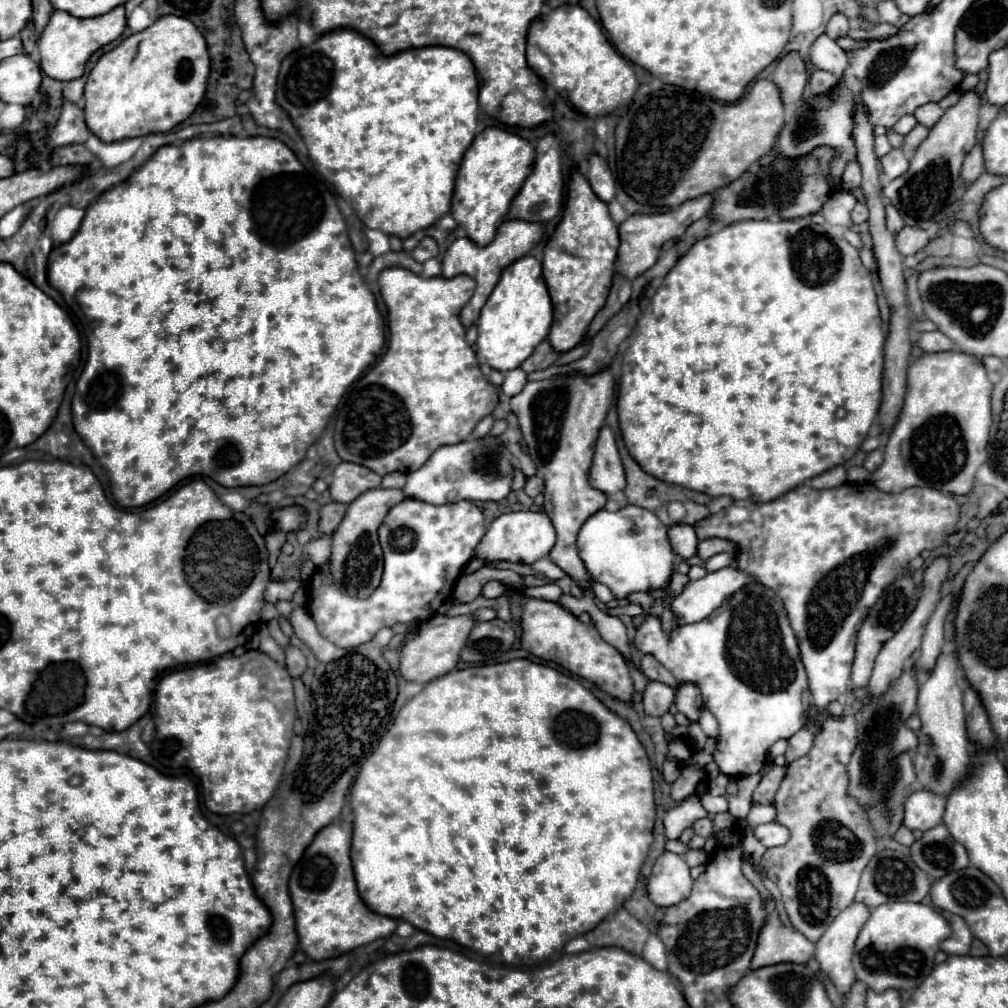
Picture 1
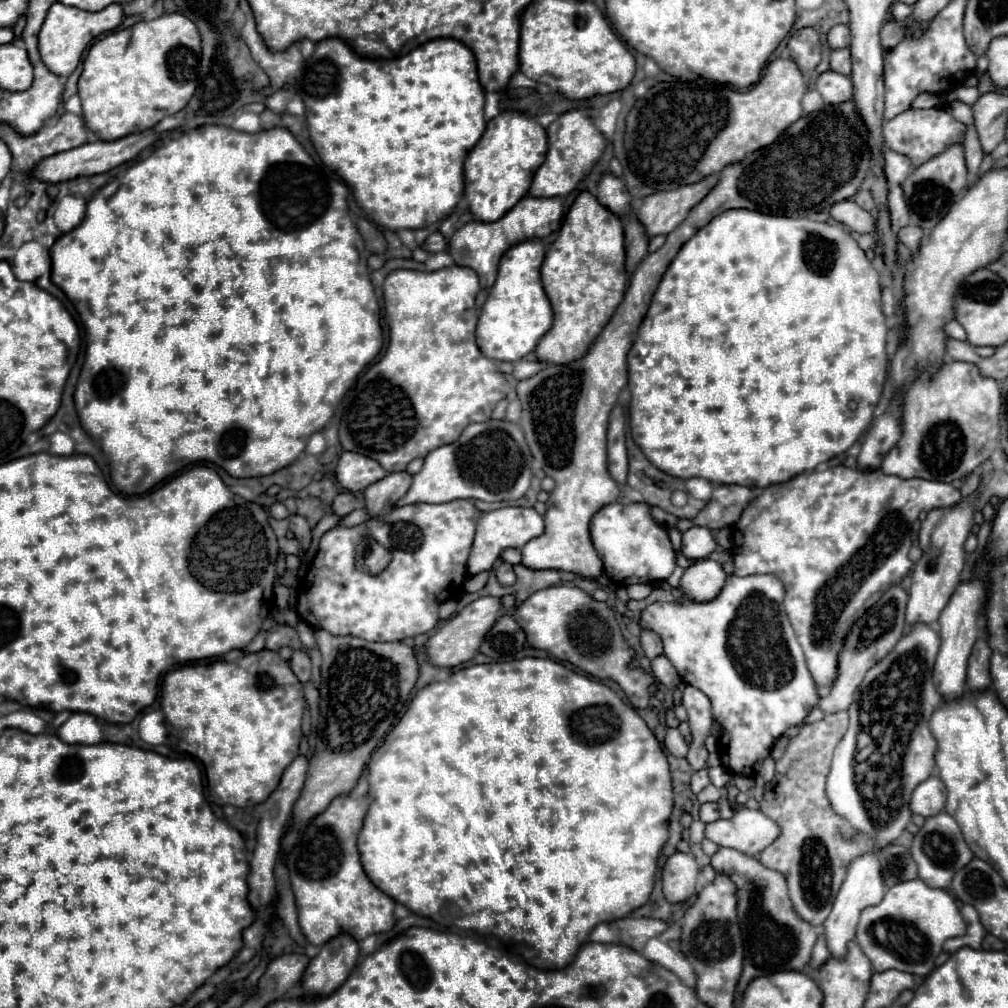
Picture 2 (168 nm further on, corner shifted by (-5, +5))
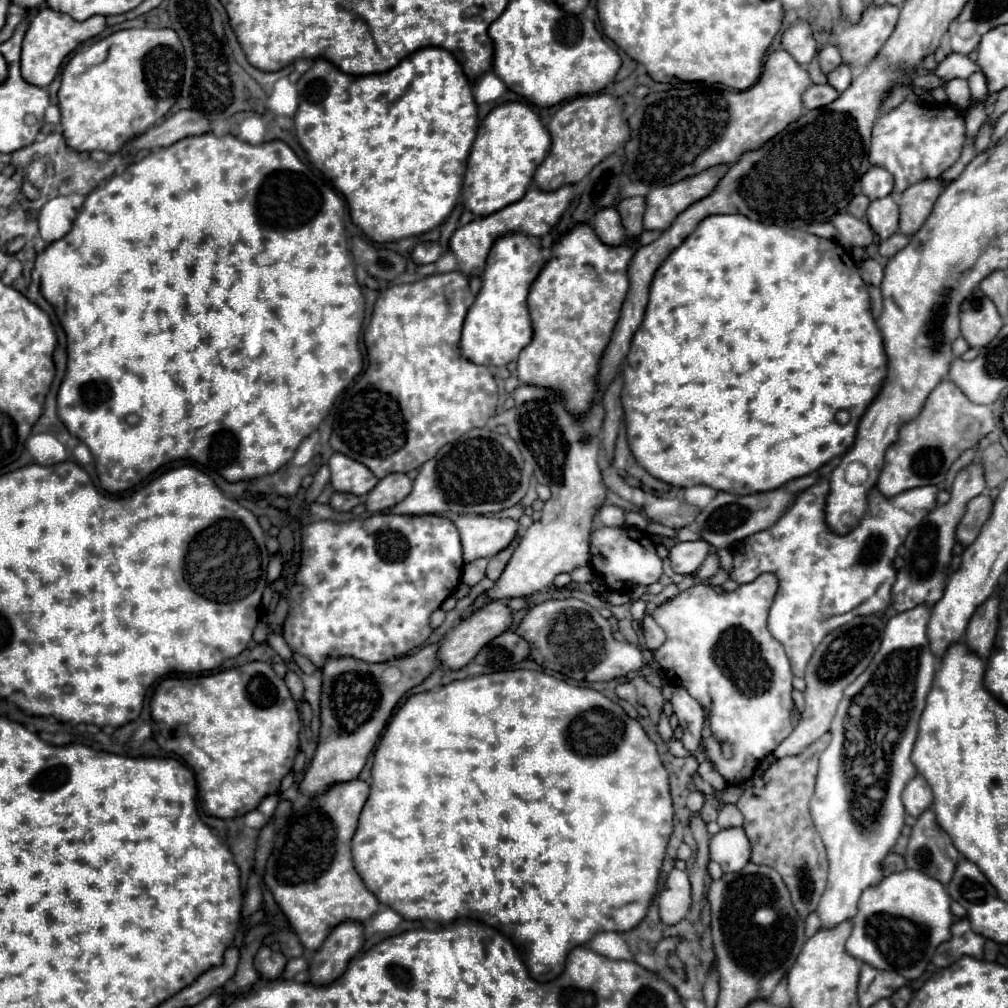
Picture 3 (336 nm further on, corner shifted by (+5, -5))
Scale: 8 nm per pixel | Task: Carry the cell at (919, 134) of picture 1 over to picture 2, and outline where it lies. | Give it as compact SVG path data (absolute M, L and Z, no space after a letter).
M944 108L930 110L906 110L896 118L884 122L884 140L890 150L896 150L912 160L914 166L920 166L928 158L940 154L946 146L954 142L962 142L966 134L966 126L954 120Z

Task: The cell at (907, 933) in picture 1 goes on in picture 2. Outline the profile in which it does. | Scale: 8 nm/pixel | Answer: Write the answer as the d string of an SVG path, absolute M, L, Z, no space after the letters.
M922 880L900 882L892 886L878 906L866 908L860 916L856 942L870 960L874 972L900 970L914 976L926 976L932 972L942 944L948 938L962 936L966 932L954 896L940 888L928 888Z

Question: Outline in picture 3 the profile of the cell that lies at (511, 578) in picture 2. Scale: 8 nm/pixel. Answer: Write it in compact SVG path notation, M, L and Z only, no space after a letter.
M520 532L516 534L516 538L512 540L512 544L510 544L508 548L500 550L500 554L496 554L496 556L492 556L492 558L490 558L490 562L488 562L488 570L486 570L486 576L488 576L490 580L498 580L498 576L502 574L502 570L504 570L506 562L510 560L512 552L516 550L516 546L518 546L518 540L520 540Z

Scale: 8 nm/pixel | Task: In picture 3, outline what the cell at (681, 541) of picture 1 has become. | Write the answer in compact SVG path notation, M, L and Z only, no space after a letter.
M704 540L678 542L670 550L672 570L678 572L678 574L692 574L692 572L696 572L702 566L702 562L706 560L708 554L710 554L710 546Z

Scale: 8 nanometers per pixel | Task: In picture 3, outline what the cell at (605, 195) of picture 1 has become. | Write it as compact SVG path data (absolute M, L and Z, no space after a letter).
M616 208L600 210L600 214L596 214L594 232L606 246L620 246L626 240L626 230Z

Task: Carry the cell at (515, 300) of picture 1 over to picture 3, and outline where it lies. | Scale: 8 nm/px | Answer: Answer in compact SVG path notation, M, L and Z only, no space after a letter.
M512 232L494 242L482 274L482 288L468 310L462 328L460 348L468 360L484 366L506 366L516 360L524 346L528 346L532 340L532 322L526 296L544 264L546 260L540 248L534 246L526 234Z

